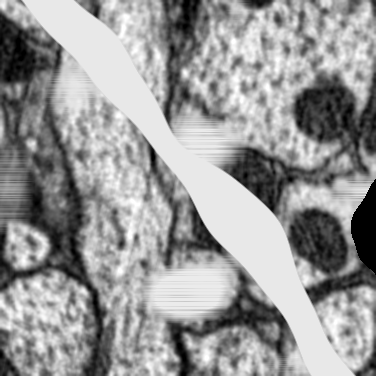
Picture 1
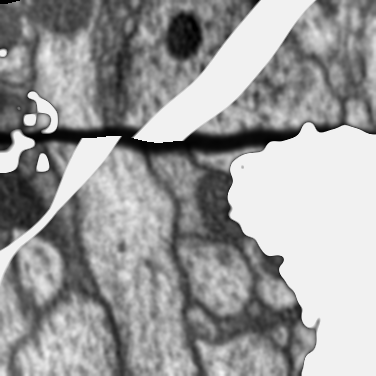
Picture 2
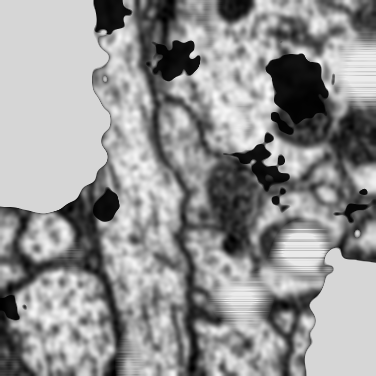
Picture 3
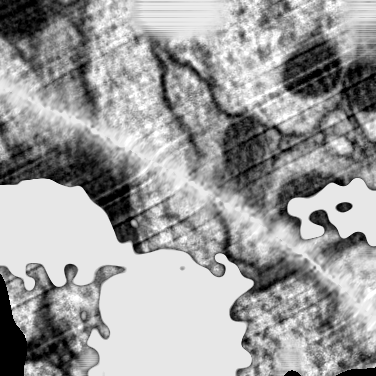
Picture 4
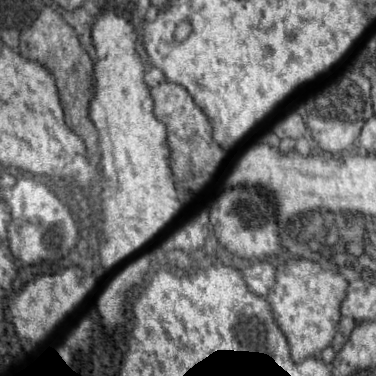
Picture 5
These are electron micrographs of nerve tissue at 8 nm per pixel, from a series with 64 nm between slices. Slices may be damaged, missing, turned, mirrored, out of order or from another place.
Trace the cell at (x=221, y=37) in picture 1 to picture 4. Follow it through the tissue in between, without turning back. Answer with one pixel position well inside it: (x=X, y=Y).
(x=273, y=28)

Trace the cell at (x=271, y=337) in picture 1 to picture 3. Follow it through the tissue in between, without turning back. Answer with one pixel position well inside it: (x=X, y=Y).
(x=285, y=318)

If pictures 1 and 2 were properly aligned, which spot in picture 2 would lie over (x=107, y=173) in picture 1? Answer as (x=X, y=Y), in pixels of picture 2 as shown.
(x=104, y=181)

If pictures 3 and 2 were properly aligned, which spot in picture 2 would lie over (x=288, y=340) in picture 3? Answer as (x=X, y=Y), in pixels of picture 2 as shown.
(x=287, y=352)

